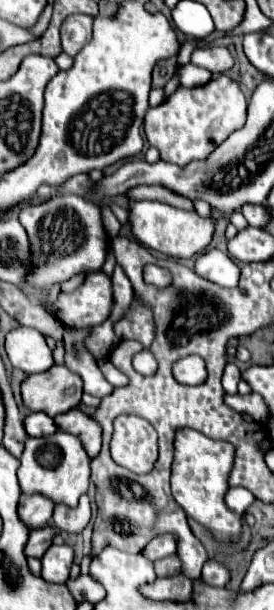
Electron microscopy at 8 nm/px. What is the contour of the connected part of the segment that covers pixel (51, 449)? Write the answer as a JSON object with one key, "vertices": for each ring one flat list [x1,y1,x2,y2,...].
{"vertices":[[56,431,54,435,46,437,28,437,20,457,18,481,22,493,26,495,38,493,50,497,50,501,56,505,74,507,90,483,90,457,86,455,80,439,64,431]]}

